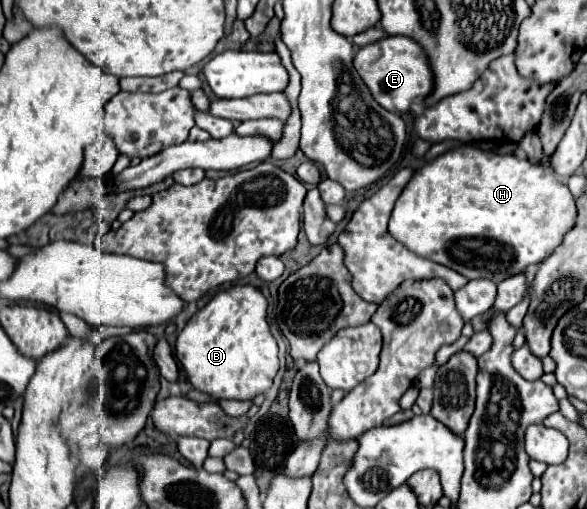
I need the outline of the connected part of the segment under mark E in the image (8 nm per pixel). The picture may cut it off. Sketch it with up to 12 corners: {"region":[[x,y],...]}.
{"region":[[404,35],[360,47],[354,67],[392,113],[434,85],[424,49]]}

